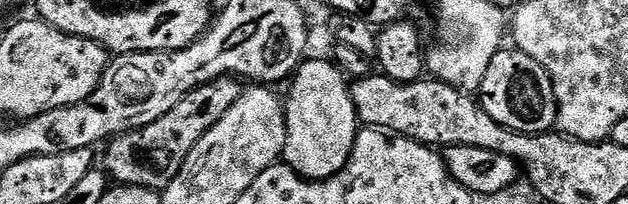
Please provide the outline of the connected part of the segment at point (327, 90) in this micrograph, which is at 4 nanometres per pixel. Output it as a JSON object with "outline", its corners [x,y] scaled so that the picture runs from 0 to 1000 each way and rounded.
{"outline":[[[505,284],[479,309],[463,387],[467,426],[454,500],[460,681],[454,696],[452,809],[487,887],[511,887],[540,848],[556,794],[573,598],[557,471],[549,353],[532,299]]]}

